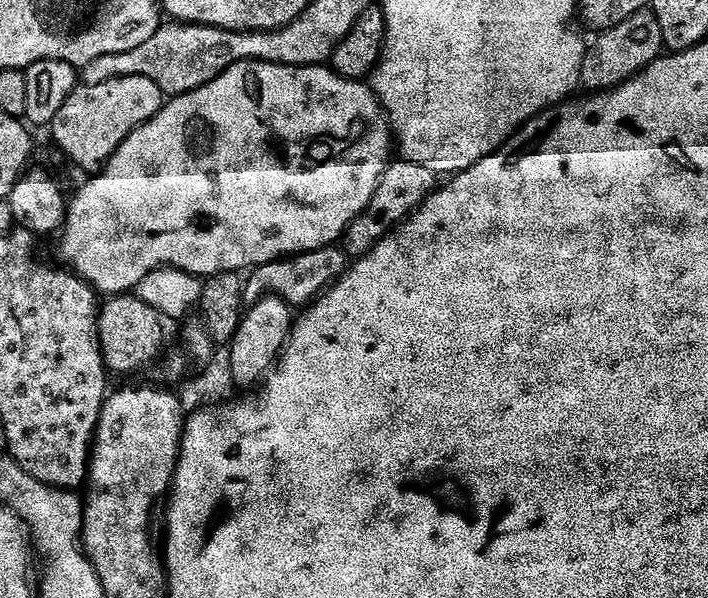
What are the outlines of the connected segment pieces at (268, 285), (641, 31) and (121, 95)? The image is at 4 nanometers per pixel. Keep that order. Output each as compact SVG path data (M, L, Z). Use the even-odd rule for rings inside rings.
M333 246L304 252L301 256L275 260L269 264L263 264L261 268L253 268L249 275L252 277L244 280L245 305L254 305L264 296L277 296L293 309L303 309L317 296L321 296L327 288L331 288L347 270L349 263L349 257L345 256L343 247Z
M650 10L630 14L626 22L618 22L618 26L605 28L599 33L596 41L591 41L590 47L584 53L581 85L593 93L607 92L619 84L632 79L643 70L649 68L655 60L659 60L665 51L662 42L662 30L658 27L658 18Z
M119 76L110 82L97 84L81 83L62 102L62 110L52 120L50 131L56 139L55 147L63 152L69 161L73 160L88 174L95 174L107 164L130 138L134 130L150 123L165 106L164 91L145 76Z

